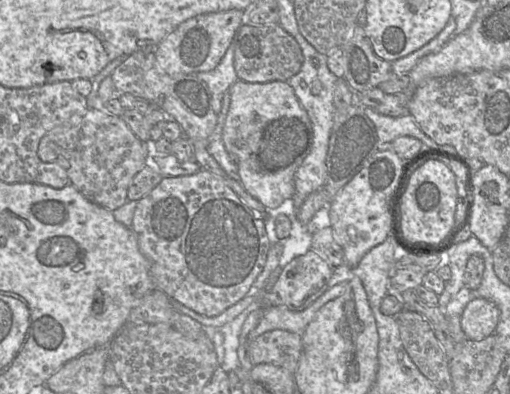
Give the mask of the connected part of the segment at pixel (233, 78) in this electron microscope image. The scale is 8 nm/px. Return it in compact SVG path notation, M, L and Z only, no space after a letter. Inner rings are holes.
M231 44L219 64L212 70L193 73L209 88L212 96L213 109L219 114L224 94L239 80L234 66L235 44Z

